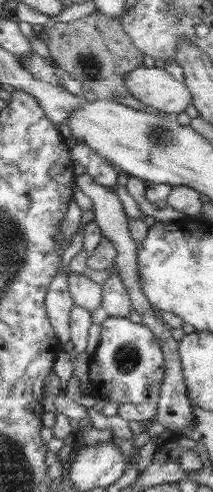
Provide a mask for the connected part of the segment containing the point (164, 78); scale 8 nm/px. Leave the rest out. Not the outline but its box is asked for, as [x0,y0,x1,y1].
[127,68,192,116]

